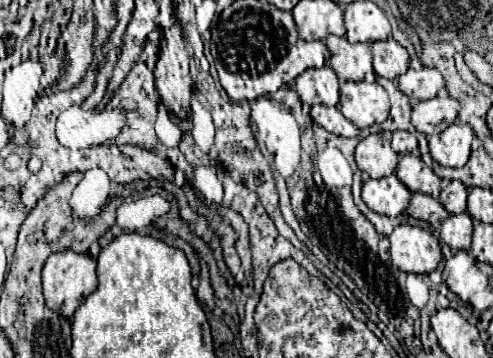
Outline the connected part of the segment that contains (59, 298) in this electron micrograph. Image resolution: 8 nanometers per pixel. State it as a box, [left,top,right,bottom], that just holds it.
[42,250,96,318]

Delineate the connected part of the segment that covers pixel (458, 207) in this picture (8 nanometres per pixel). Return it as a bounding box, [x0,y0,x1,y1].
[438,182,468,214]

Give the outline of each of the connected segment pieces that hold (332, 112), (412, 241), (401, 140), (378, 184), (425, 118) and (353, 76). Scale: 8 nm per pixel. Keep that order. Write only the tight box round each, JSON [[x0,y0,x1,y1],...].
[[312,104,360,136],[390,226,442,274],[392,132,418,156],[362,176,412,216],[412,90,460,134],[326,36,376,82]]

